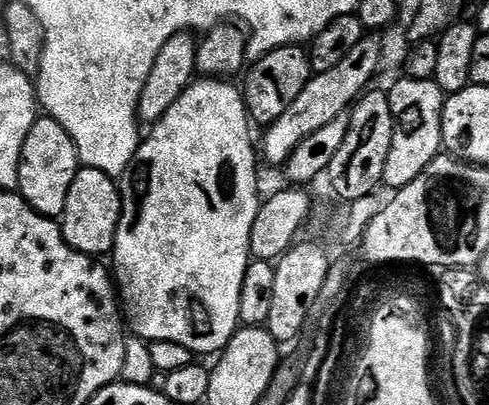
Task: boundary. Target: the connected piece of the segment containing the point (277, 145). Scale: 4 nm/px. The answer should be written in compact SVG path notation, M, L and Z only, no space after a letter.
M378 33L363 34L362 40L344 56L344 61L328 69L328 73L311 74L308 85L304 85L300 97L296 97L296 101L292 101L292 105L284 109L280 121L265 128L266 136L263 137L262 143L260 139L260 155L265 162L267 159L270 163L284 165L290 160L300 141L312 137L316 129L324 129L328 121L347 114L353 108L379 74L381 39L381 34Z

